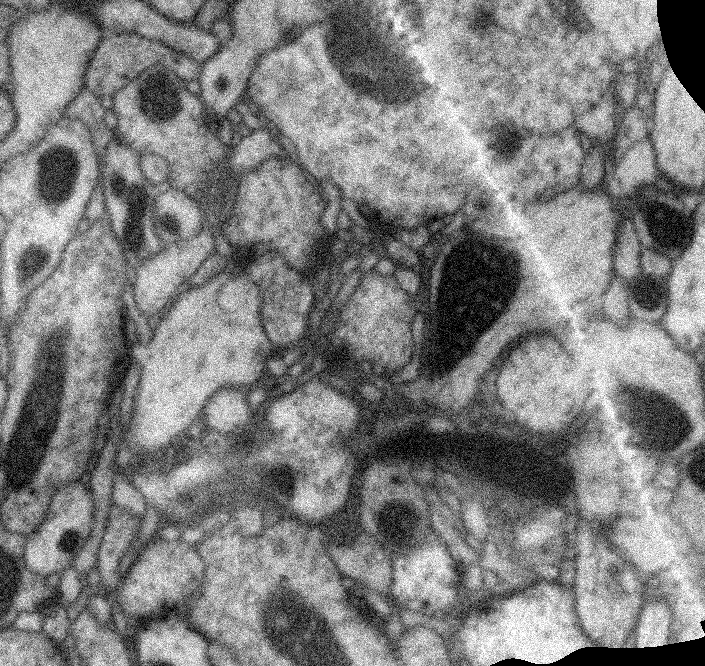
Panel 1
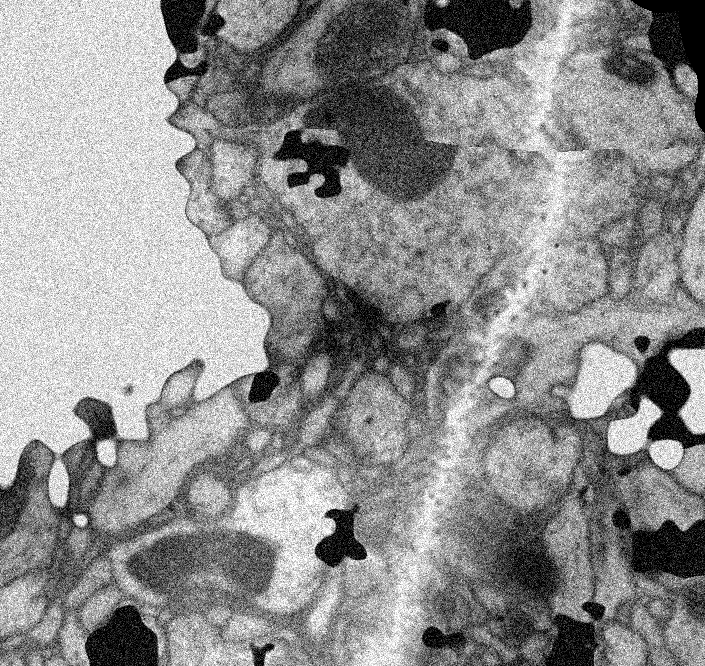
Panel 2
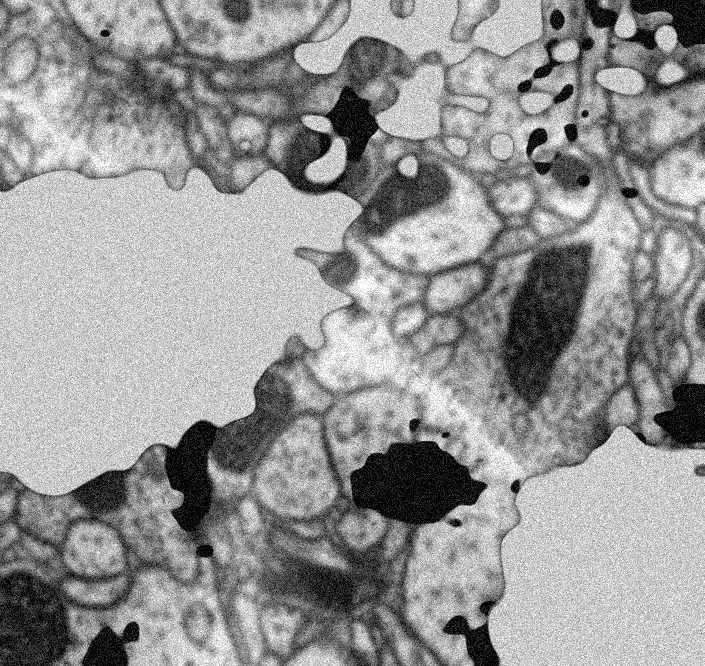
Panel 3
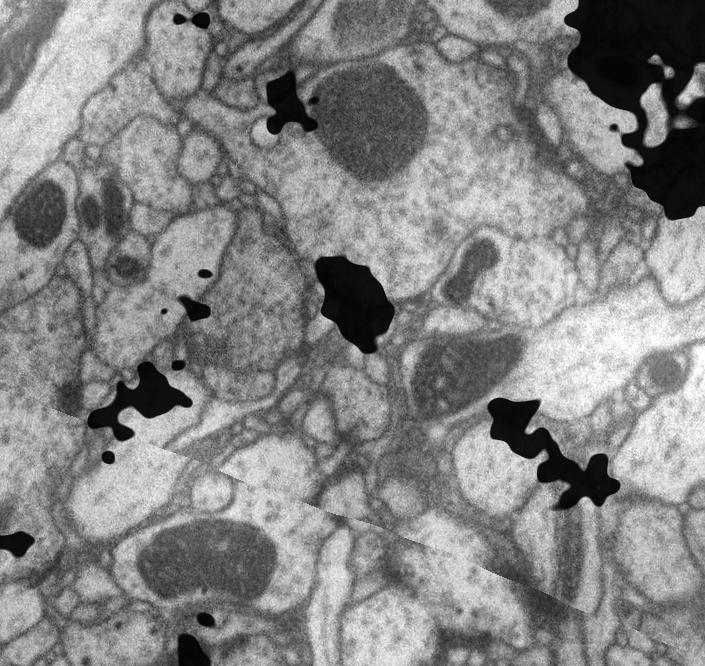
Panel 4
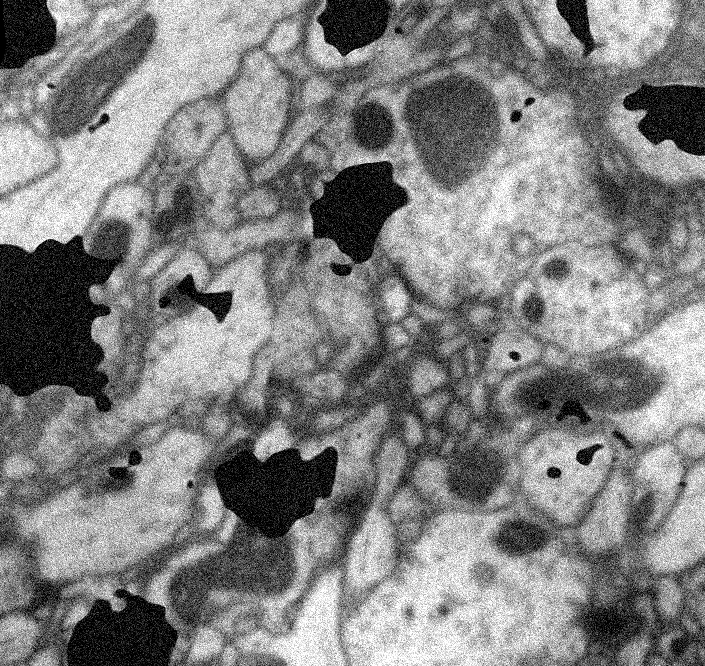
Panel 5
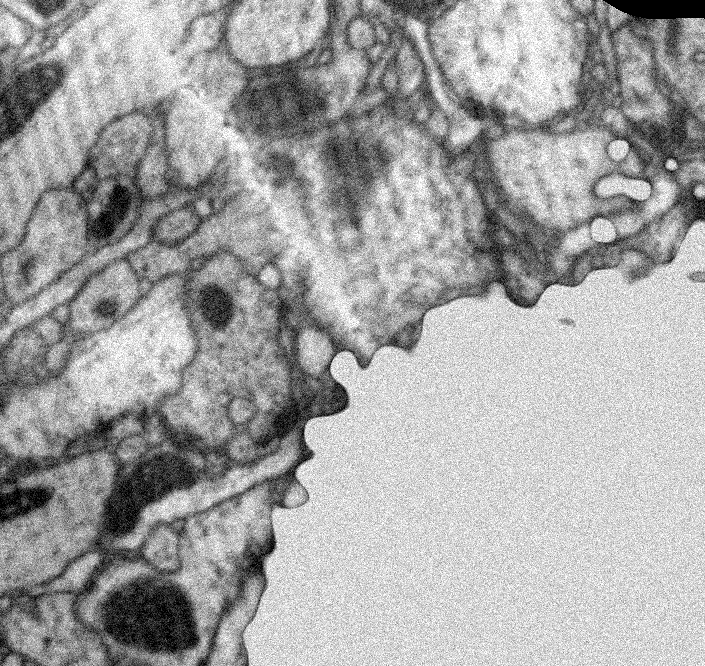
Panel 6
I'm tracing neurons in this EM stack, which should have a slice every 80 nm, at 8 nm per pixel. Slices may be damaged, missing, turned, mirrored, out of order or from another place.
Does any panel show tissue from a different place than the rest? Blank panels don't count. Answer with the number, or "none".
3

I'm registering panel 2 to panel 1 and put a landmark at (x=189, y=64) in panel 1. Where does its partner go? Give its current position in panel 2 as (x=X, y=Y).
(x=207, y=138)

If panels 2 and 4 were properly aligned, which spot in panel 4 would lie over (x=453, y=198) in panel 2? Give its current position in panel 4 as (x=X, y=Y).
(x=426, y=180)

